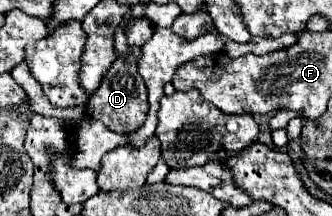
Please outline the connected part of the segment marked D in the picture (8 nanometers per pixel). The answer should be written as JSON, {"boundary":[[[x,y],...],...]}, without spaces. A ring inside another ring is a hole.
{"boundary":[[[119,58],[115,60],[109,70],[105,72],[105,78],[101,80],[99,88],[91,94],[93,98],[87,104],[87,114],[95,120],[101,120],[109,130],[127,134],[133,132],[145,122],[147,116],[147,88],[145,82],[137,70],[137,60],[133,58]]]}

